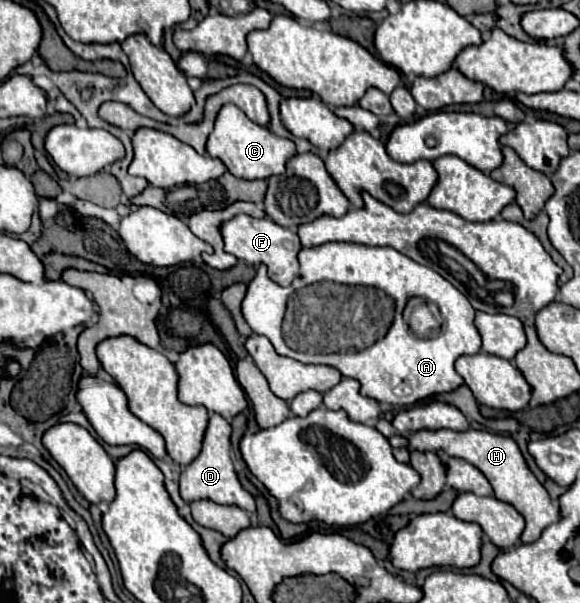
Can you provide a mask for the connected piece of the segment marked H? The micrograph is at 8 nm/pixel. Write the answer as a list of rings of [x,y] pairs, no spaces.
[[[467,429],[467,431],[419,431],[409,437],[409,447],[417,451],[437,451],[439,455],[449,455],[457,459],[465,459],[467,463],[475,465],[493,485],[495,497],[499,501],[511,503],[523,517],[525,517],[525,531],[521,535],[523,543],[533,543],[541,537],[543,529],[549,523],[555,523],[561,519],[561,511],[557,505],[553,505],[547,489],[537,481],[537,477],[531,473],[531,469],[525,463],[523,453],[519,451],[517,443],[509,435],[497,435],[489,431],[479,429]]]

